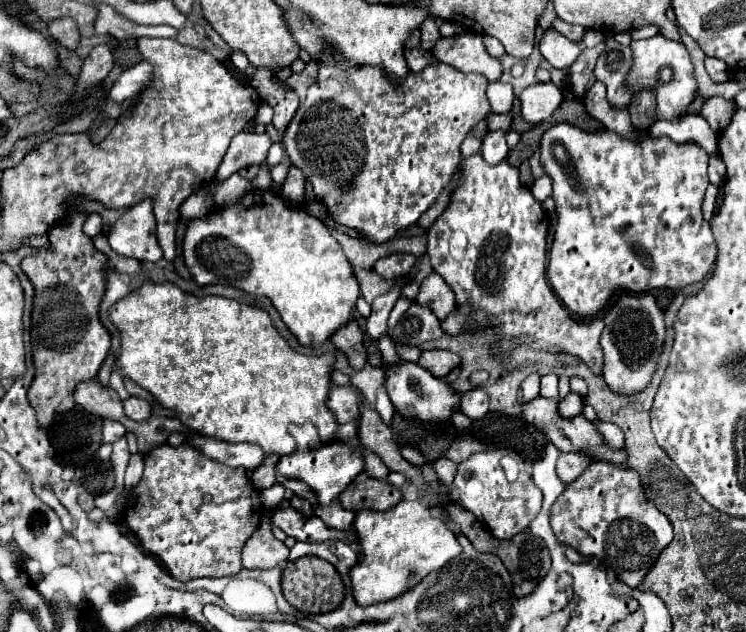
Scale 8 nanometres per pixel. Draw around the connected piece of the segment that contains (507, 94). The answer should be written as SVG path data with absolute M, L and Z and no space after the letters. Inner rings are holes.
M489 83L487 87L487 99L491 103L491 111L507 115L513 109L513 89L509 83Z

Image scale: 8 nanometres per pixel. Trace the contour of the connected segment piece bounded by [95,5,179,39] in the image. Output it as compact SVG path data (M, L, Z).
M103 5L99 7L99 15L95 21L95 35L113 35L115 39L127 39L127 37L171 37L177 39L177 29L173 27L145 27L145 25L137 25L125 17L121 17L115 9Z

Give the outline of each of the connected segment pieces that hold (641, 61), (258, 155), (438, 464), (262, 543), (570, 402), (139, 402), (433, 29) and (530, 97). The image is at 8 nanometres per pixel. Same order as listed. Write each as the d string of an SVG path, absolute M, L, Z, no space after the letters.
M655 35L641 41L631 41L633 65L627 73L625 85L639 95L641 91L651 91L655 95L655 119L675 121L687 113L687 107L695 99L697 81L693 77L691 57L681 41L671 41L663 35Z
M247 131L237 133L233 137L215 177L227 179L229 175L237 173L243 167L265 163L269 145L271 145L271 139L265 133L247 133Z
M439 457L433 463L433 469L435 469L435 473L443 485L453 483L453 477L455 477L455 463L453 461L447 461L447 457Z
M263 519L254 534L245 541L243 567L271 569L285 559L289 559L287 545L273 537L272 524L269 520Z
M569 393L565 399L561 399L559 401L559 413L563 415L563 417L575 417L575 415L579 415L581 411L583 411L583 405L585 405L585 399L581 397L581 395L577 395L577 393Z
M139 397L125 399L123 409L125 409L125 415L129 419L135 419L135 421L145 421L151 415L151 405L145 399L139 399Z
M427 19L421 27L421 47L425 51L431 51L433 45L439 41L439 29L437 29L437 23L433 19Z
M537 83L527 87L521 95L523 119L531 125L547 121L563 103L563 91L553 83Z

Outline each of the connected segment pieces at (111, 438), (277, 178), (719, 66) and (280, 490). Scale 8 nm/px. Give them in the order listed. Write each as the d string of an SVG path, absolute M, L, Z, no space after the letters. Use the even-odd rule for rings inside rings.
M105 419L103 423L103 443L115 443L125 433L125 427L119 421Z
M285 159L283 163L279 163L279 165L271 167L271 175L273 175L273 183L275 183L275 185L281 185L281 183L283 183L283 179L287 177L287 171L289 171L289 161L287 161L287 159Z
M705 57L705 69L709 73L709 77L713 81L727 81L729 79L729 71L727 71L727 65L719 59L713 59L713 57Z
M273 485L271 488L260 491L259 495L261 501L263 501L263 505L265 505L267 509L275 509L275 507L283 501L284 492L284 486Z

